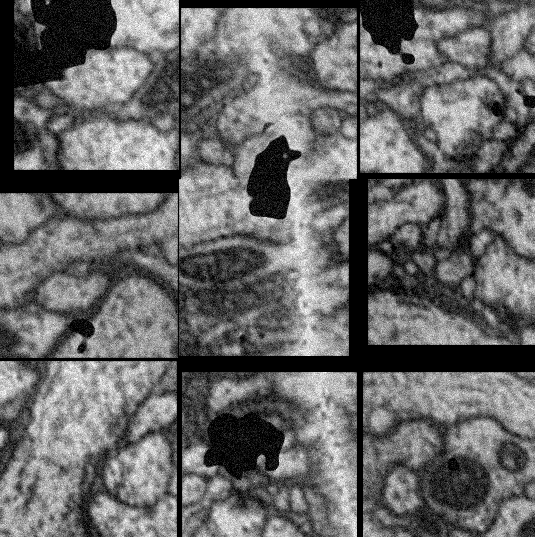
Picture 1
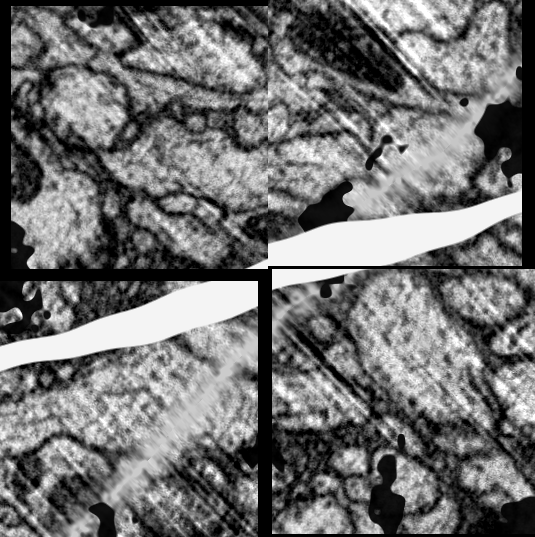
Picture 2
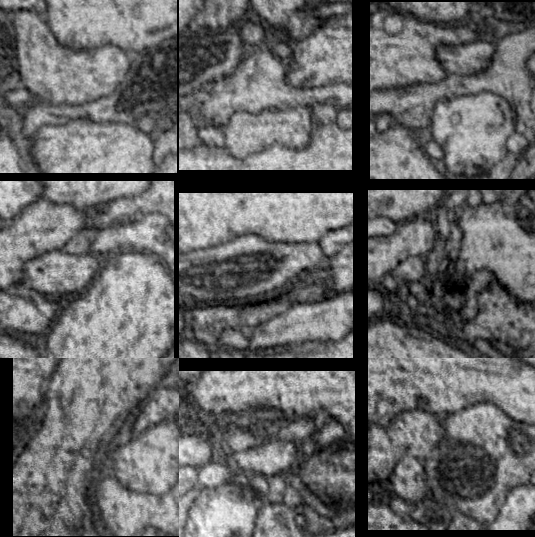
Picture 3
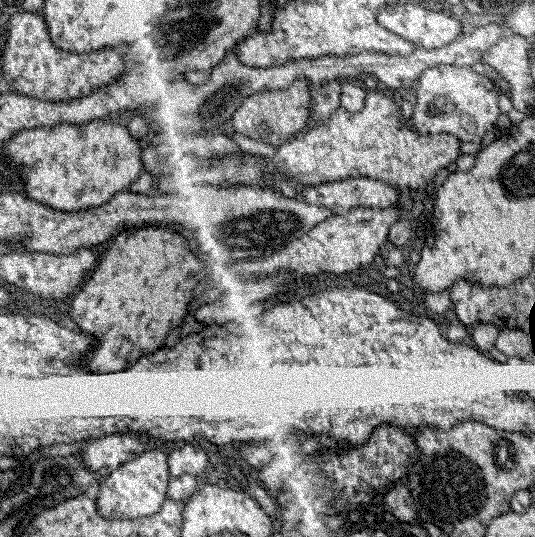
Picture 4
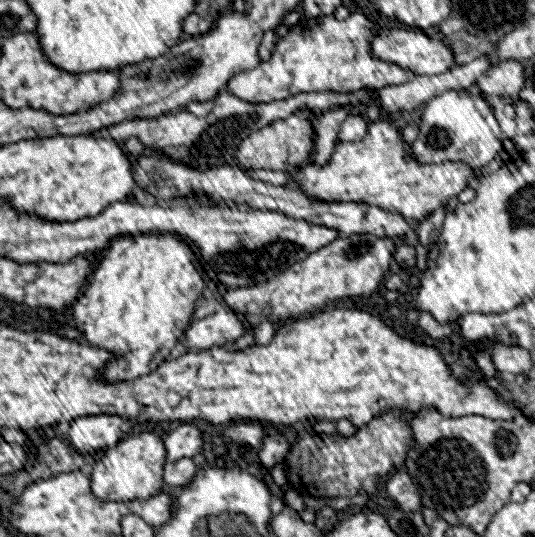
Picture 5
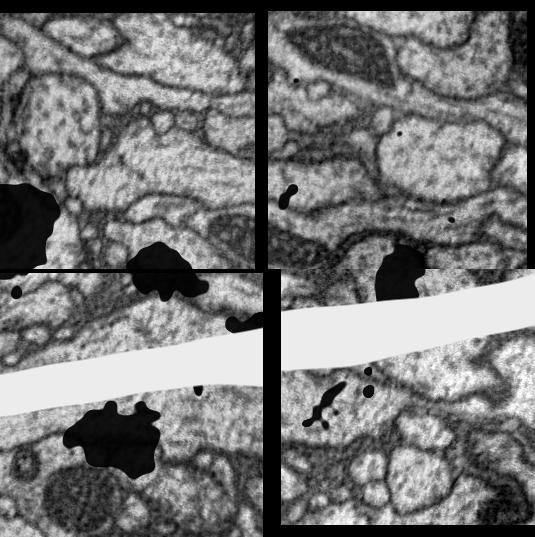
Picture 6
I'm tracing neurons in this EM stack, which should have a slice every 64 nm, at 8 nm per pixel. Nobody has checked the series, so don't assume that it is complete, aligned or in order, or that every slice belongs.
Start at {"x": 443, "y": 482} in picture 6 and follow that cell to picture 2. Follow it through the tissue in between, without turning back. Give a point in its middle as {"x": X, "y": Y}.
{"x": 401, "y": 487}

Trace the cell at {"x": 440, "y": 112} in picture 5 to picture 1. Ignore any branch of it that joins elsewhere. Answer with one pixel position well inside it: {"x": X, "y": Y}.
{"x": 463, "y": 114}

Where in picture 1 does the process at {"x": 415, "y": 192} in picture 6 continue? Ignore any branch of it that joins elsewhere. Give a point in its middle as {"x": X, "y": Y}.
{"x": 103, "y": 158}

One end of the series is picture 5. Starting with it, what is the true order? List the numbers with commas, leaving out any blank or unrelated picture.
5, 4, 6, 2, 3, 1

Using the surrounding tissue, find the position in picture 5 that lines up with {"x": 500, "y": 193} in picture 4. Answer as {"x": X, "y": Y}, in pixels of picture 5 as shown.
{"x": 503, "y": 224}

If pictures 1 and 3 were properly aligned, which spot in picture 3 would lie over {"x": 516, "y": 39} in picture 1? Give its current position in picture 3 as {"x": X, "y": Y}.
{"x": 528, "y": 54}

